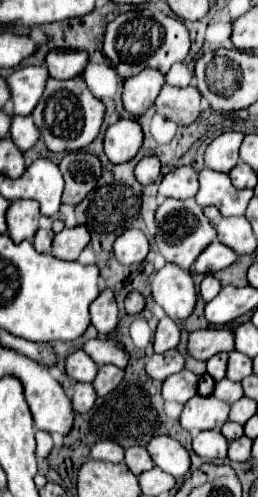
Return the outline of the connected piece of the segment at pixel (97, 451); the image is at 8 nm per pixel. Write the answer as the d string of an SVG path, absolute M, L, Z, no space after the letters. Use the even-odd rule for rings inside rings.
M99 441L91 447L91 457L109 463L123 463L123 447L115 445L113 441Z

